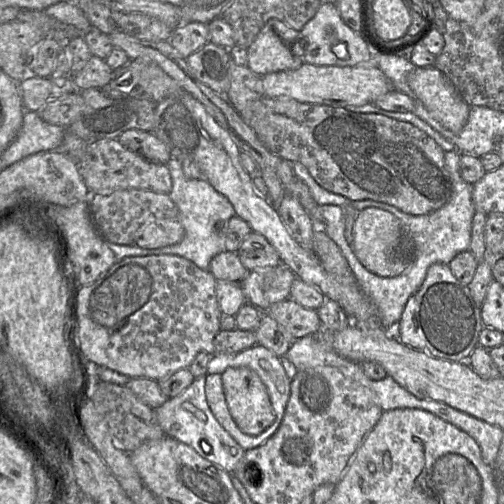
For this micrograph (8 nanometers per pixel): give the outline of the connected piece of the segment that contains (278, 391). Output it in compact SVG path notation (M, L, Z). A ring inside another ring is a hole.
M259 344L234 355L212 354L207 373L221 375L227 368L238 367L246 367L254 371L267 389L275 415L273 423L265 430L267 439L277 431L283 419L290 395L290 379L280 357Z

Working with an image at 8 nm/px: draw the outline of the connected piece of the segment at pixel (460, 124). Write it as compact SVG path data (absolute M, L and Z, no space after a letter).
M434 66L415 68L408 76L408 85L415 95L414 100L421 102L448 130L459 133L467 124L470 106Z

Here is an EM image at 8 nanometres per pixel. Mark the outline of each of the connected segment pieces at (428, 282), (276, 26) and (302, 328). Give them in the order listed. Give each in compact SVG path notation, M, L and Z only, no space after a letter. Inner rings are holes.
M434 263L428 268L420 288L408 299L392 332L404 345L424 351L432 357L466 362L478 346L483 327L481 306L473 300L469 287L456 279L449 265Z
M270 19L247 47L248 67L258 76L294 70L302 66L303 59L295 56L291 45L300 35L278 19Z
M290 298L272 304L263 313L275 319L294 340L323 329L317 310L305 308Z

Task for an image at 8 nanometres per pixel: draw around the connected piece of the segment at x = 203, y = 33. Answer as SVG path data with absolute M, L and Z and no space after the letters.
M190 21L175 28L169 42L184 57L199 50L210 41L207 24Z

